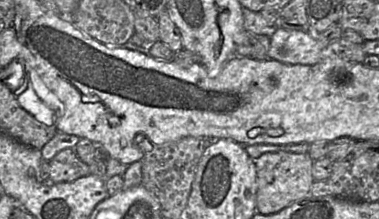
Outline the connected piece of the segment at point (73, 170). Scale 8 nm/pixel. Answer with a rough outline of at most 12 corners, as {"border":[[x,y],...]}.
{"border":[[74,148],[49,162],[54,183],[73,182],[90,174]]}

